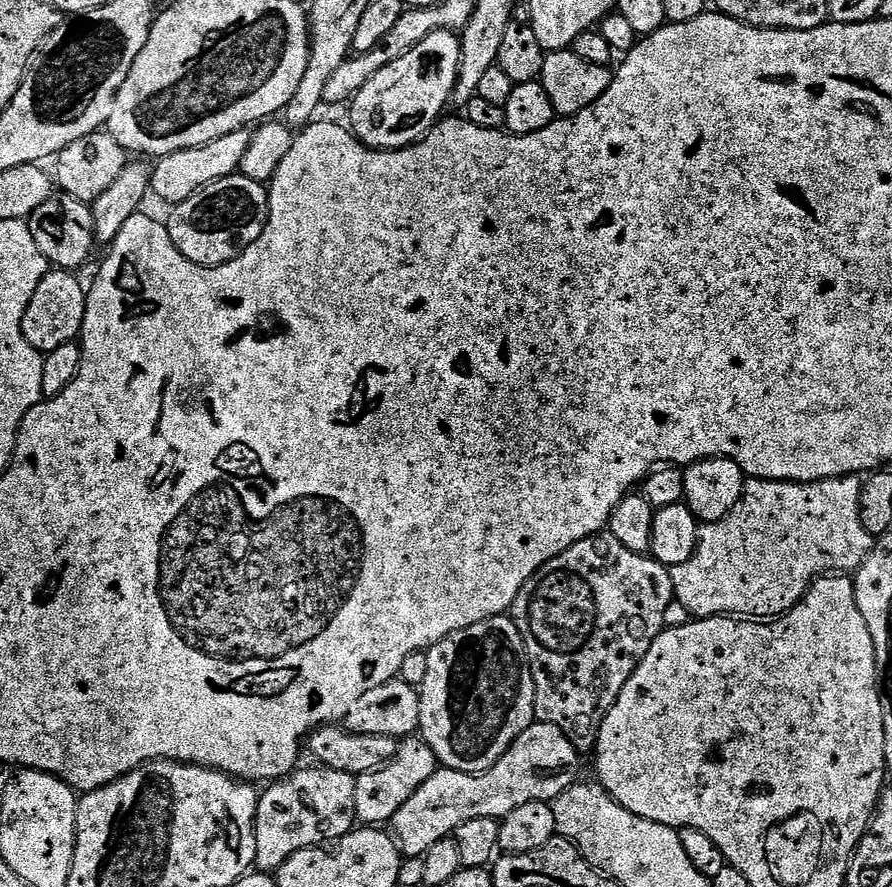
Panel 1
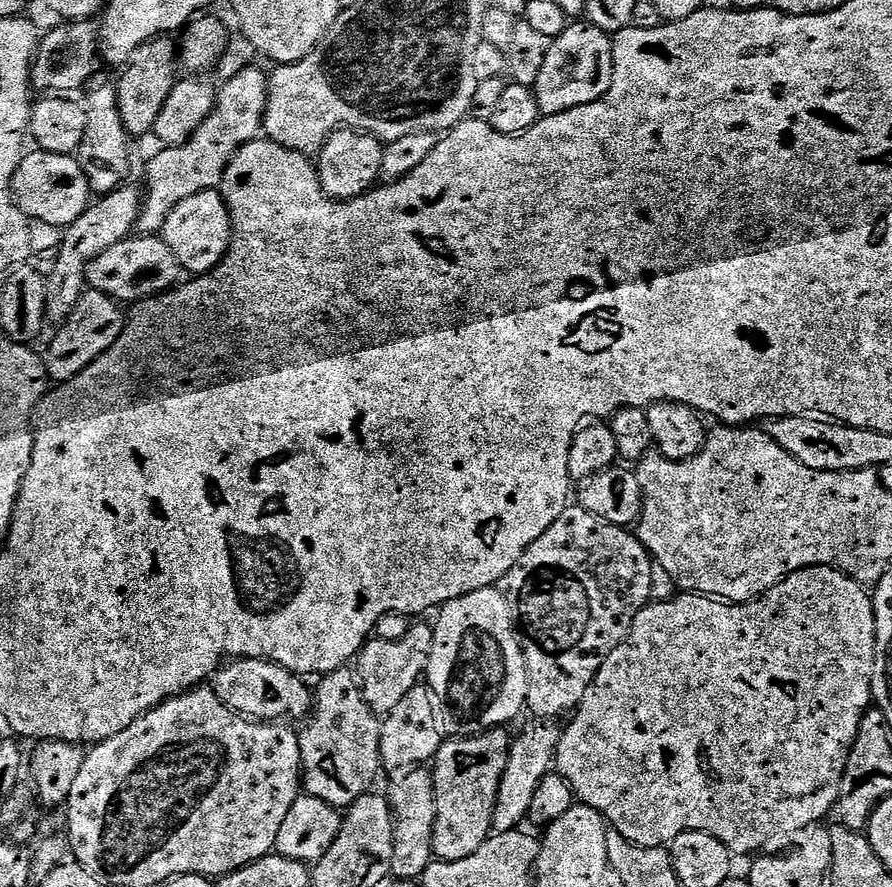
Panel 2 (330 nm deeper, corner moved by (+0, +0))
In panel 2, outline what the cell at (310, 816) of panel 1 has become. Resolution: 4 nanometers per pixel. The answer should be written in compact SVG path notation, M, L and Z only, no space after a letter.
M348 670L330 672L319 681L320 689L314 692L314 711L310 720L313 724L302 732L302 784L307 795L322 798L322 802L331 804L337 810L347 810L358 798L369 795L376 775L382 771L380 758L380 734L382 731L381 717L376 717L374 709L368 705L366 697L360 693L354 677Z

